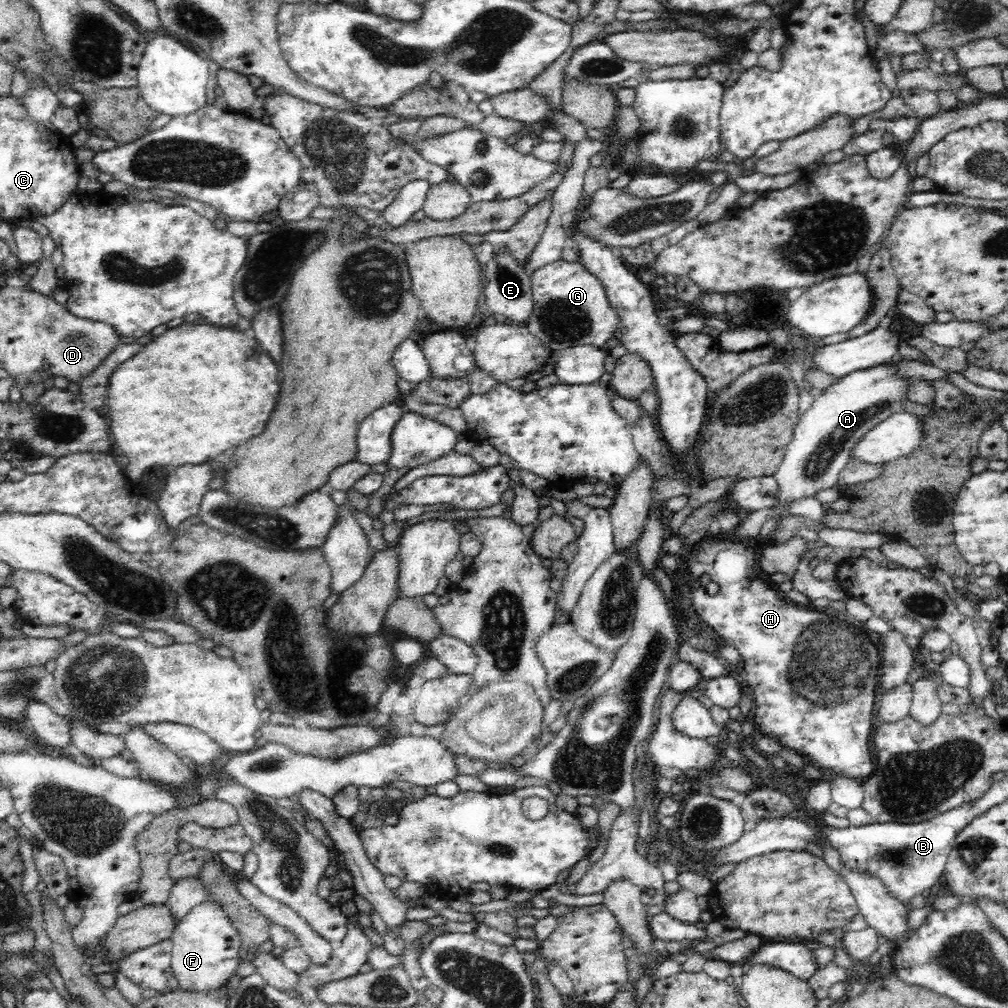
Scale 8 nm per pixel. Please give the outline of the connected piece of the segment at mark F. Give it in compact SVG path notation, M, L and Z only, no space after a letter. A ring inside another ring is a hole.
M206 900L190 910L172 931L173 943L171 968L177 988L189 992L216 990L225 986L233 976L244 979L256 974L257 969L249 960L240 960L241 939L237 928L225 915L220 905Z

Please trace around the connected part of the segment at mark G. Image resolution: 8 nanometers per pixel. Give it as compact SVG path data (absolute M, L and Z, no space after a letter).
M558 260L537 268L531 274L533 311L529 331L557 353L571 346L590 345L608 350L606 341L615 337L619 316L609 306L600 279L578 262Z

